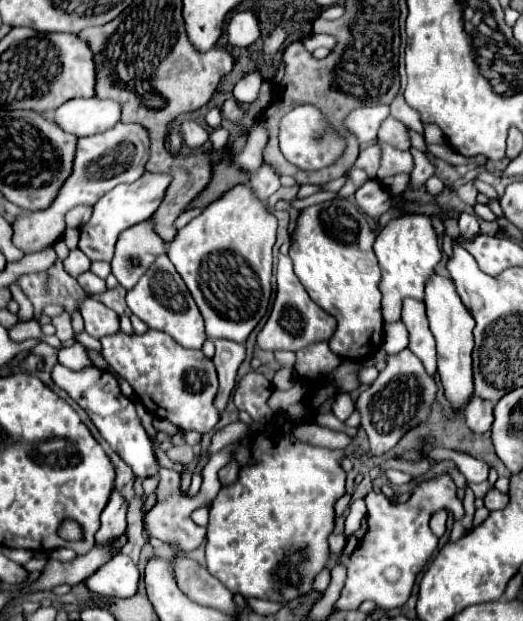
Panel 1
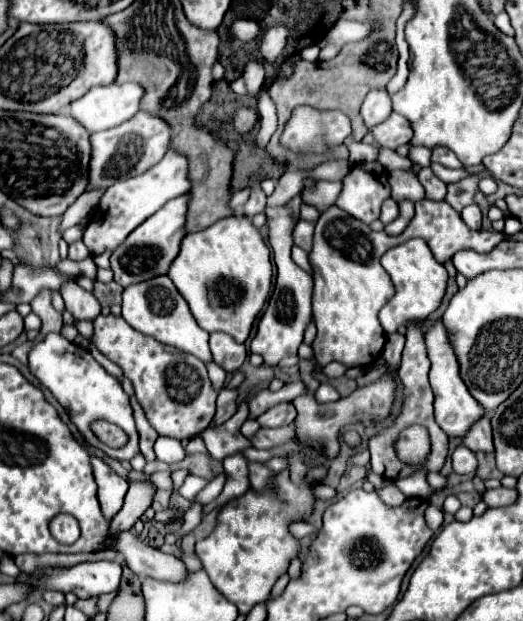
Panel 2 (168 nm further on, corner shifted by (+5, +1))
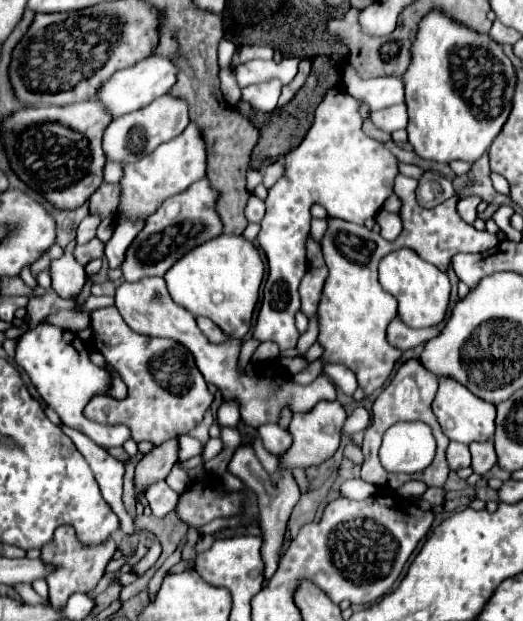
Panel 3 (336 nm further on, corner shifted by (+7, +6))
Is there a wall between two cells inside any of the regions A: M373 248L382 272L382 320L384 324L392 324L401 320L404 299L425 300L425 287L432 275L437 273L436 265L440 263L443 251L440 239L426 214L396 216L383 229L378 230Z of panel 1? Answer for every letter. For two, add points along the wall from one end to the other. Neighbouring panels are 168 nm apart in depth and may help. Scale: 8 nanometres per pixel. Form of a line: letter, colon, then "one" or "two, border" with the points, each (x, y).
A: one

